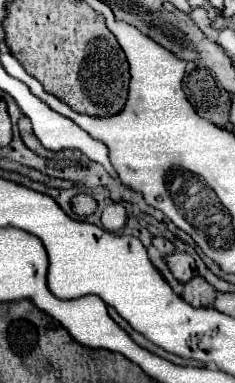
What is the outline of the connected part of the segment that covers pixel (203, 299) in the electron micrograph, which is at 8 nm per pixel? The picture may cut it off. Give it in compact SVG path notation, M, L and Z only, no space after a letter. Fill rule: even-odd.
M194 277L184 285L182 299L192 307L212 307L216 295L218 291L204 277Z

